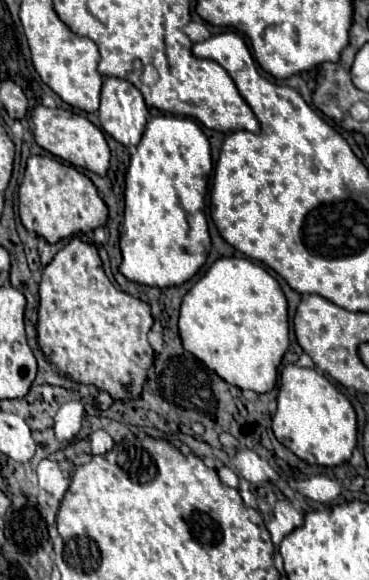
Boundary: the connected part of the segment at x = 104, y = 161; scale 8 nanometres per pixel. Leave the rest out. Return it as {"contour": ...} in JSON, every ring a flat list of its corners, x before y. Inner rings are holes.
{"contour":[[39,104,31,112,31,122,33,122,35,142,43,150,51,152,53,156,57,156,57,158,61,158,73,166,87,168,99,176,107,174,109,160,111,160,109,146,105,142,103,132,95,124,91,124,85,116,75,114,71,110,63,110,63,108,45,108]]}

